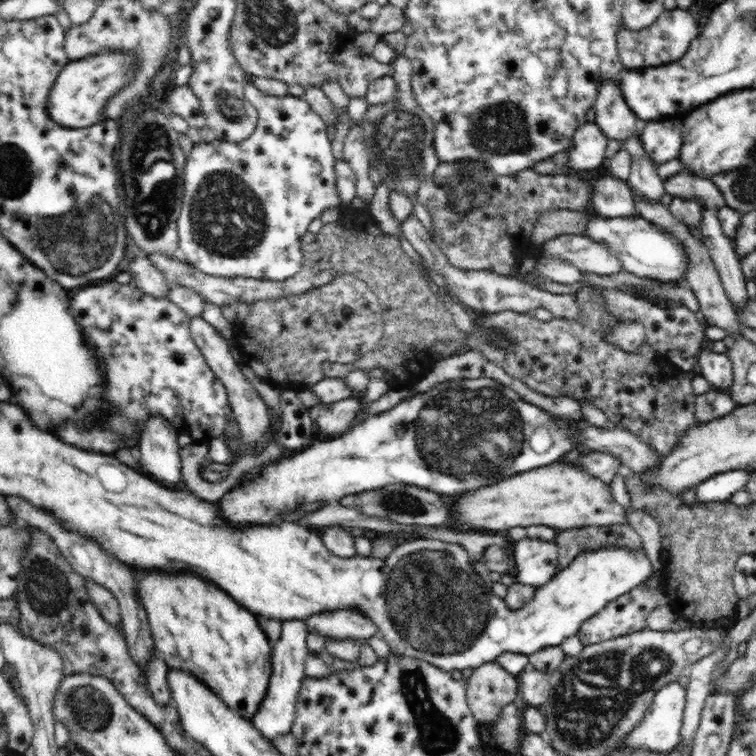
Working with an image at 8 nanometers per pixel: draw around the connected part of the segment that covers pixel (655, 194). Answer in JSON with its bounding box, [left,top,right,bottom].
[623,135,666,202]

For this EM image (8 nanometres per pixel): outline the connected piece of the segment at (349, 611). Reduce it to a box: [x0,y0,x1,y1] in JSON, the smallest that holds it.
[306,607,378,643]

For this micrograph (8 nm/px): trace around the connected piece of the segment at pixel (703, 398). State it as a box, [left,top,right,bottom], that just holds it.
[695,388,737,424]

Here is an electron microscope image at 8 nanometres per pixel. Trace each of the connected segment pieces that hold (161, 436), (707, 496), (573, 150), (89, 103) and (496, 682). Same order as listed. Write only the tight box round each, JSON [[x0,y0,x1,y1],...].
[[140,416,182,491],[696,470,752,503],[567,121,608,174],[48,49,136,128],[465,663,520,725]]

